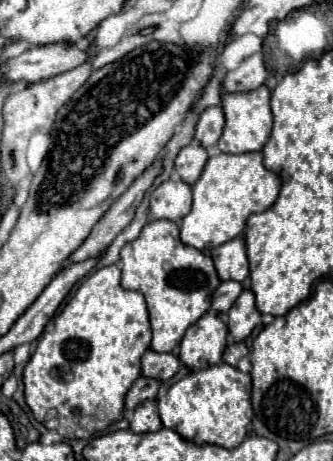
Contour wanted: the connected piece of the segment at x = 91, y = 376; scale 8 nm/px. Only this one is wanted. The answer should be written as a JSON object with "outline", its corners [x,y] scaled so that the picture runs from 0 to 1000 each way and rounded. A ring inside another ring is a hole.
{"outline":[[[348,575],[306,579],[264,597],[216,653],[162,696],[162,718],[132,722],[90,783],[72,796],[72,857],[102,905],[138,926],[168,931],[192,952],[270,952],[372,905],[372,861],[420,818],[420,774],[450,753],[456,718],[438,653],[414,631],[378,631],[360,618]]]}

